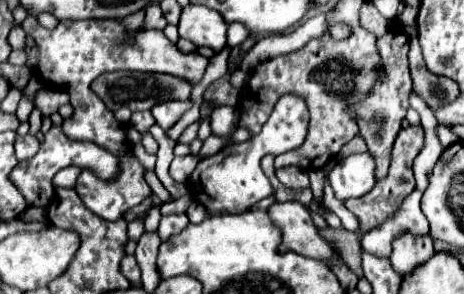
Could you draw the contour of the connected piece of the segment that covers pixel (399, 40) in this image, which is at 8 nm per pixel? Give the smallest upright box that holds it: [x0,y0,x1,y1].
[355,24,413,180]

